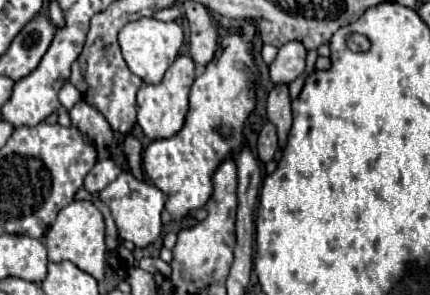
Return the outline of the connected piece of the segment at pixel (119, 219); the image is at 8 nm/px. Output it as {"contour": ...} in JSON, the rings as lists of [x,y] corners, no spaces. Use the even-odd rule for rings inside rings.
{"contour":[[[127,169],[119,173],[115,181],[111,181],[101,193],[99,199],[111,209],[113,221],[117,225],[119,237],[125,241],[133,241],[137,247],[147,247],[161,233],[161,211],[165,203],[165,193],[159,191],[153,183],[135,179]]]}

